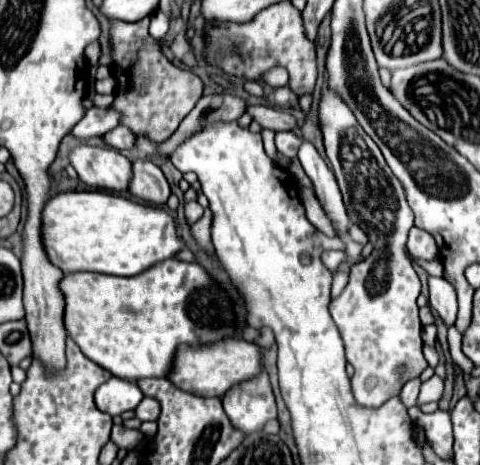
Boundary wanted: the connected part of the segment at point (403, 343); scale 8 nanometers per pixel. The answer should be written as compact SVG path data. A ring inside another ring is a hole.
M327 86L323 88L323 98L319 104L319 116L321 116L321 130L323 130L327 158L331 162L335 176L337 176L347 212L349 212L351 220L367 232L369 242L373 244L371 256L351 268L349 284L329 304L329 312L331 312L331 316L339 328L341 338L343 338L347 362L355 368L355 374L351 378L351 390L353 390L355 402L359 406L365 406L365 408L377 408L385 400L395 396L409 378L419 376L427 368L427 362L425 362L423 352L421 352L423 340L421 340L421 320L419 320L419 308L417 308L417 296L419 296L421 284L419 284L419 278L417 278L413 264L407 256L407 250L405 250L407 234L413 228L413 212L405 200L405 192L403 192L401 182L397 182L397 178L389 170L377 144L363 132L363 128L355 120L353 112L345 106L345 102L341 98L337 98ZM401 364L409 368L403 378L399 378L395 374L395 368Z

